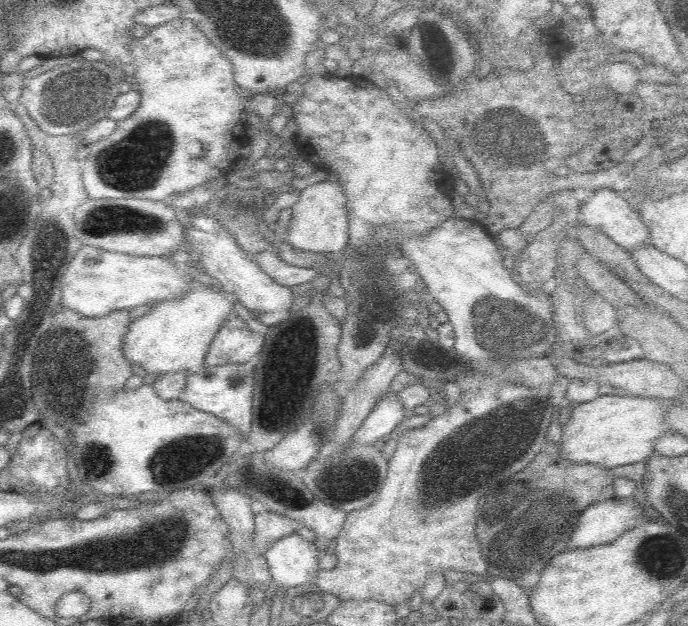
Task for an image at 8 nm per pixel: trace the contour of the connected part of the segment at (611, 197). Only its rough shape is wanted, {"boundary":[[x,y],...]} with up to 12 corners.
{"boundary":[[614,190],[588,194],[586,226],[628,252],[650,236],[640,216]]}

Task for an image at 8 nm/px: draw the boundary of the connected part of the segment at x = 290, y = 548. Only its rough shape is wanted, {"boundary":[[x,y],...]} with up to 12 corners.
{"boundary":[[298,532],[264,558],[272,584],[290,590],[312,582],[322,548]]}

